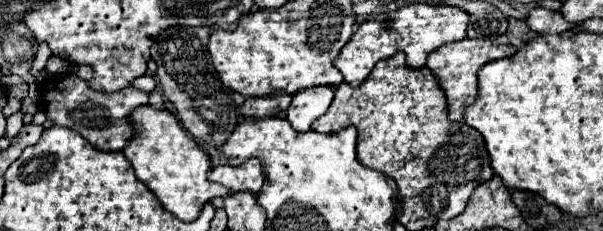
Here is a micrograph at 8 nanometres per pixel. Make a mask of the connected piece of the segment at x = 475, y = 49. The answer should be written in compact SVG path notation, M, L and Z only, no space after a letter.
M462 39L456 43L448 43L436 51L432 51L427 57L426 67L436 75L440 89L446 95L448 101L448 119L450 121L462 121L464 117L464 109L468 105L472 105L476 101L476 93L478 93L478 79L476 73L482 65L502 59L502 57L510 57L516 53L516 47L512 45L492 45L488 41L474 41L474 39Z

